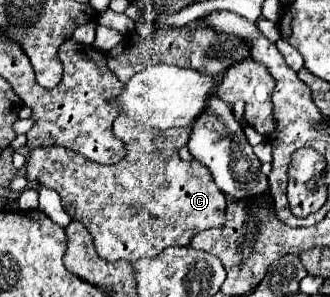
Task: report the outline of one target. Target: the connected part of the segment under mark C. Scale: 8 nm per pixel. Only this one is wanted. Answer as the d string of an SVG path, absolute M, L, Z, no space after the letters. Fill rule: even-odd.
M118 115L116 137L126 147L126 157L120 163L100 165L76 151L70 151L58 145L36 147L30 151L30 157L26 161L26 177L28 181L38 181L40 185L46 185L60 193L62 207L72 219L84 223L102 259L108 259L108 261L116 261L116 259L134 261L142 257L150 259L158 255L164 247L188 245L190 239L204 229L220 229L226 225L226 195L216 187L210 171L200 161L186 163L178 155L178 151L186 145L188 133L190 133L188 127L158 131L150 125L134 123L132 119L126 119L126 115ZM136 203L144 207L144 211L138 215L132 211Z

